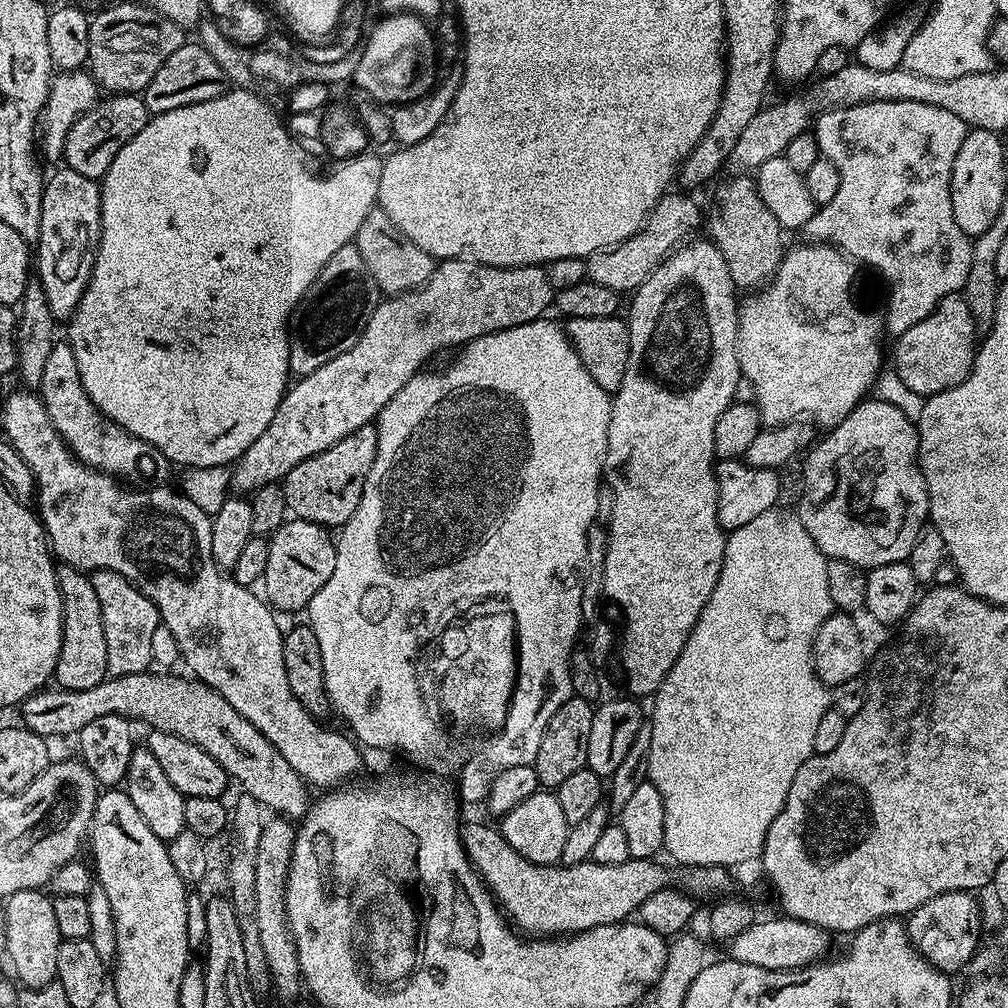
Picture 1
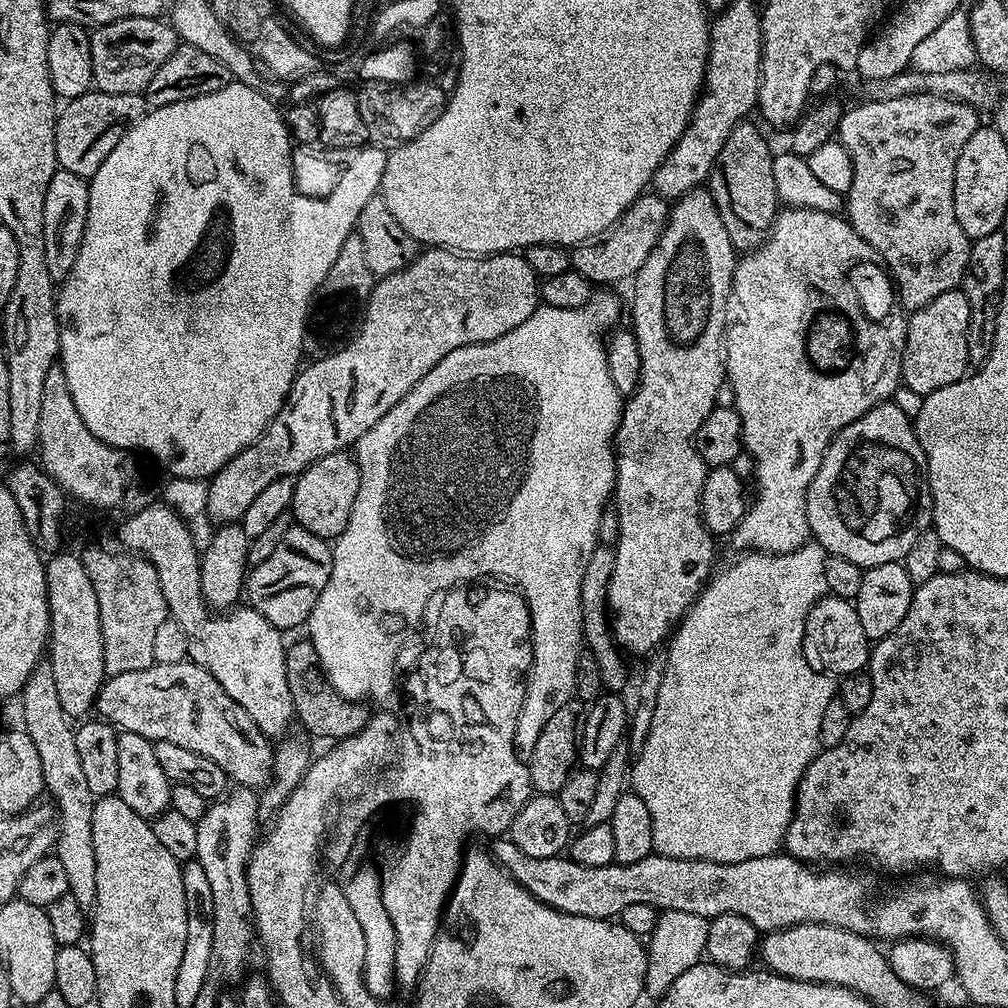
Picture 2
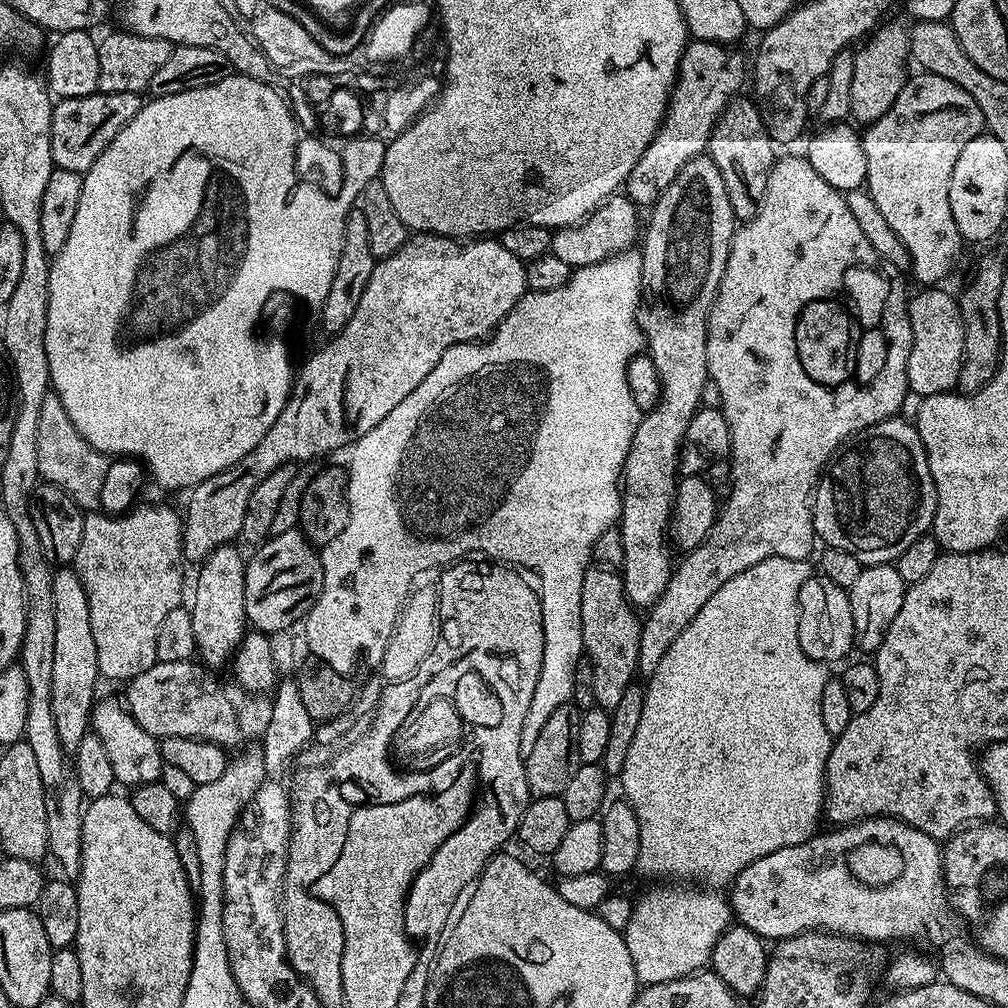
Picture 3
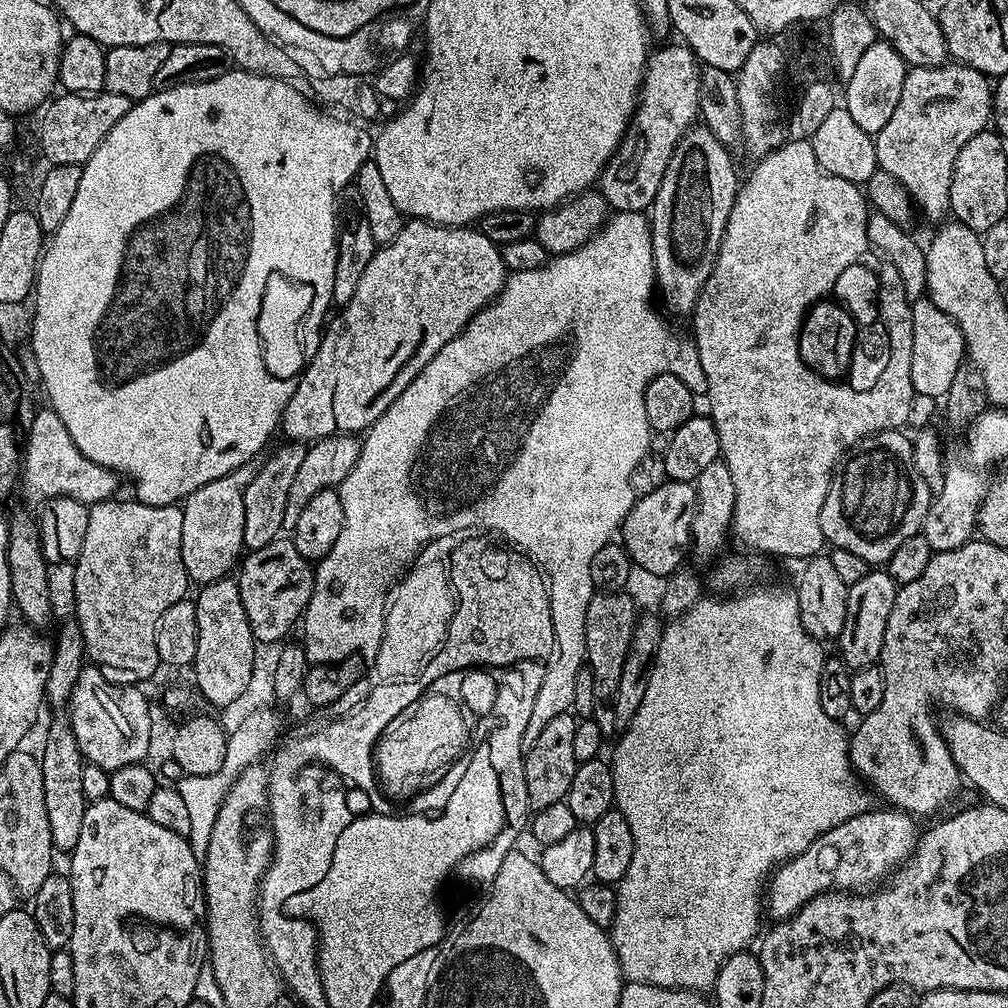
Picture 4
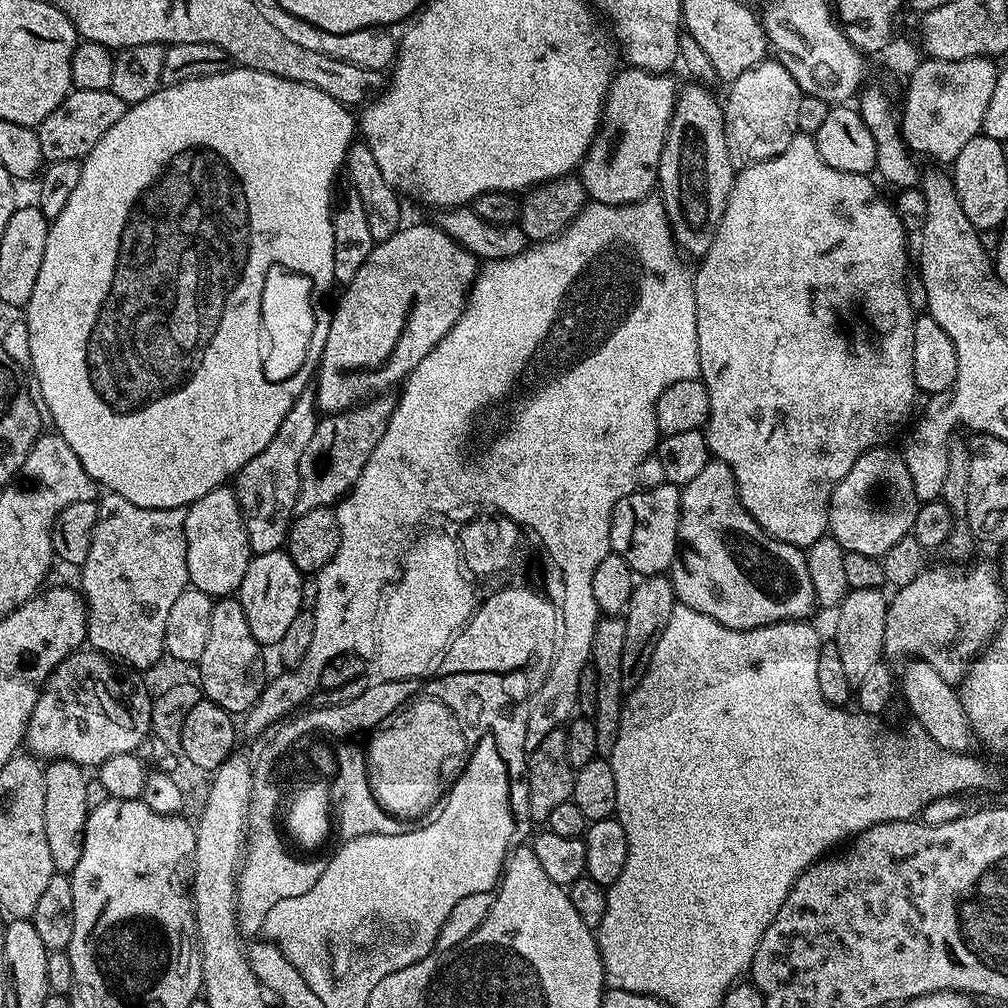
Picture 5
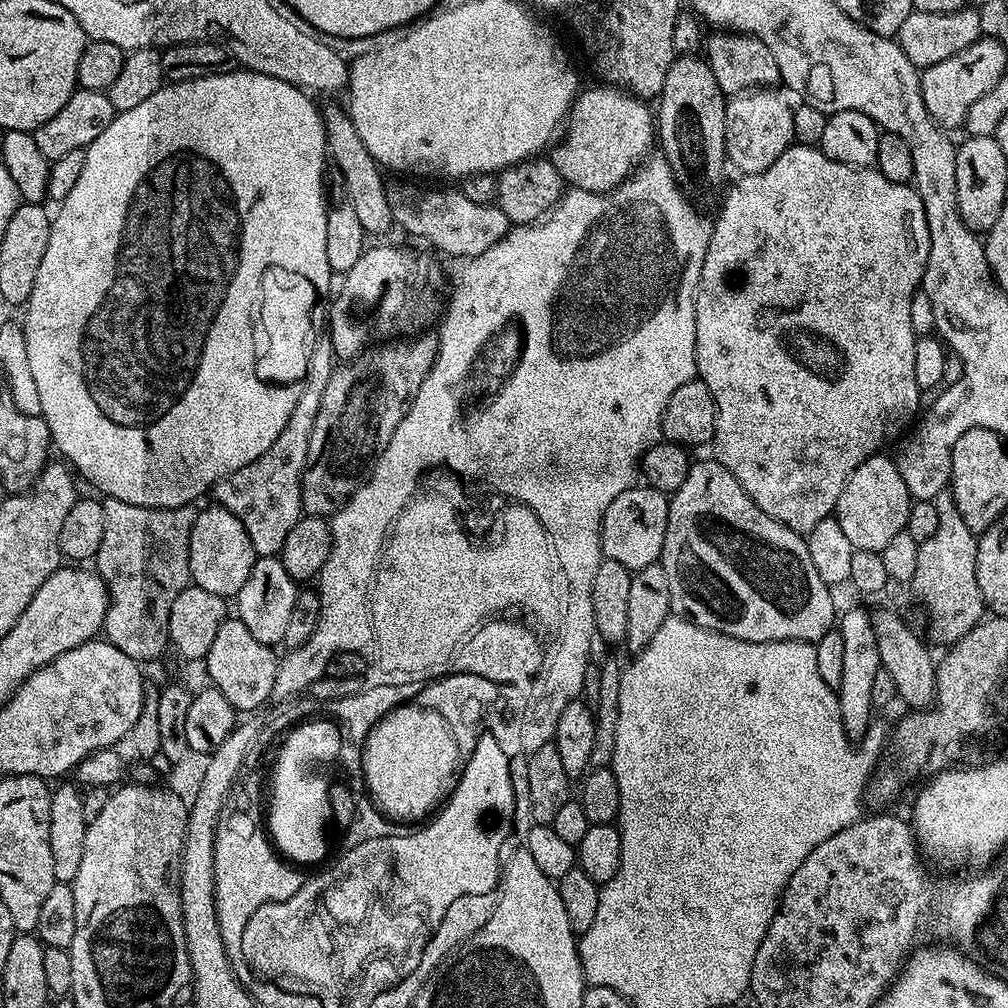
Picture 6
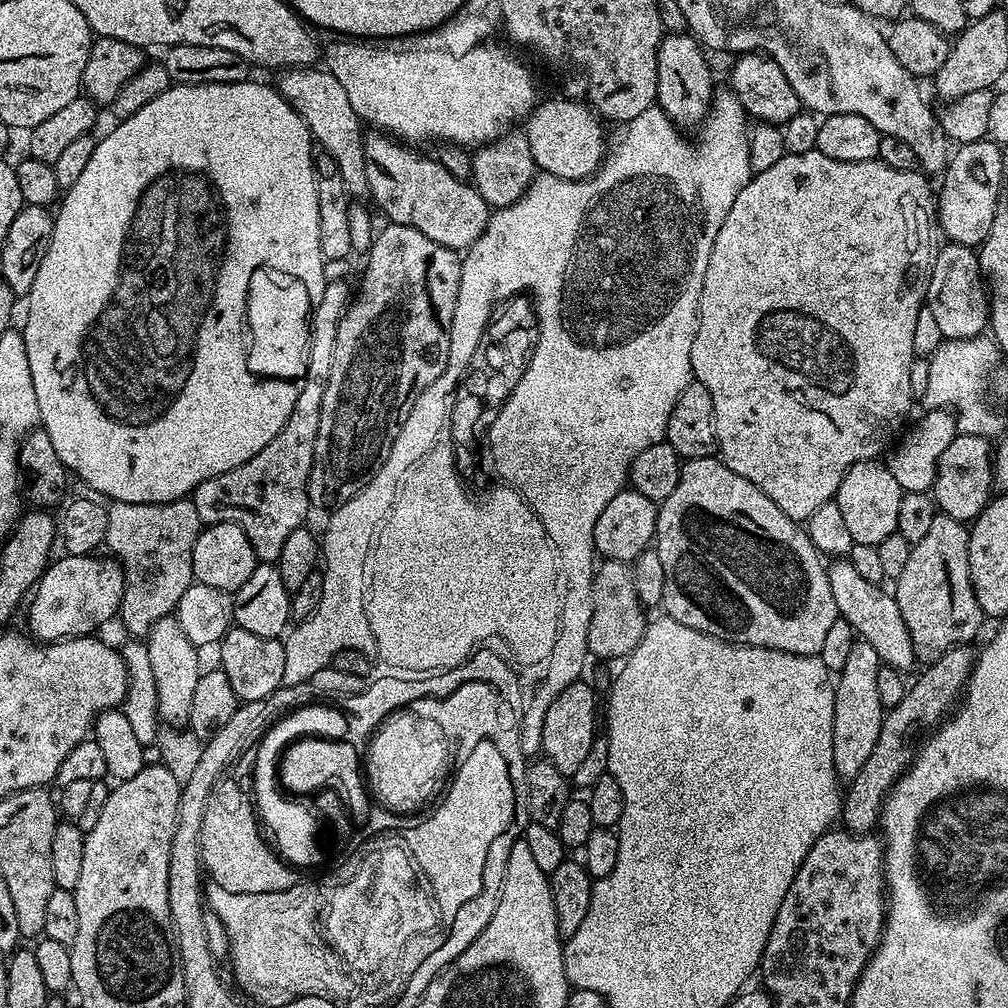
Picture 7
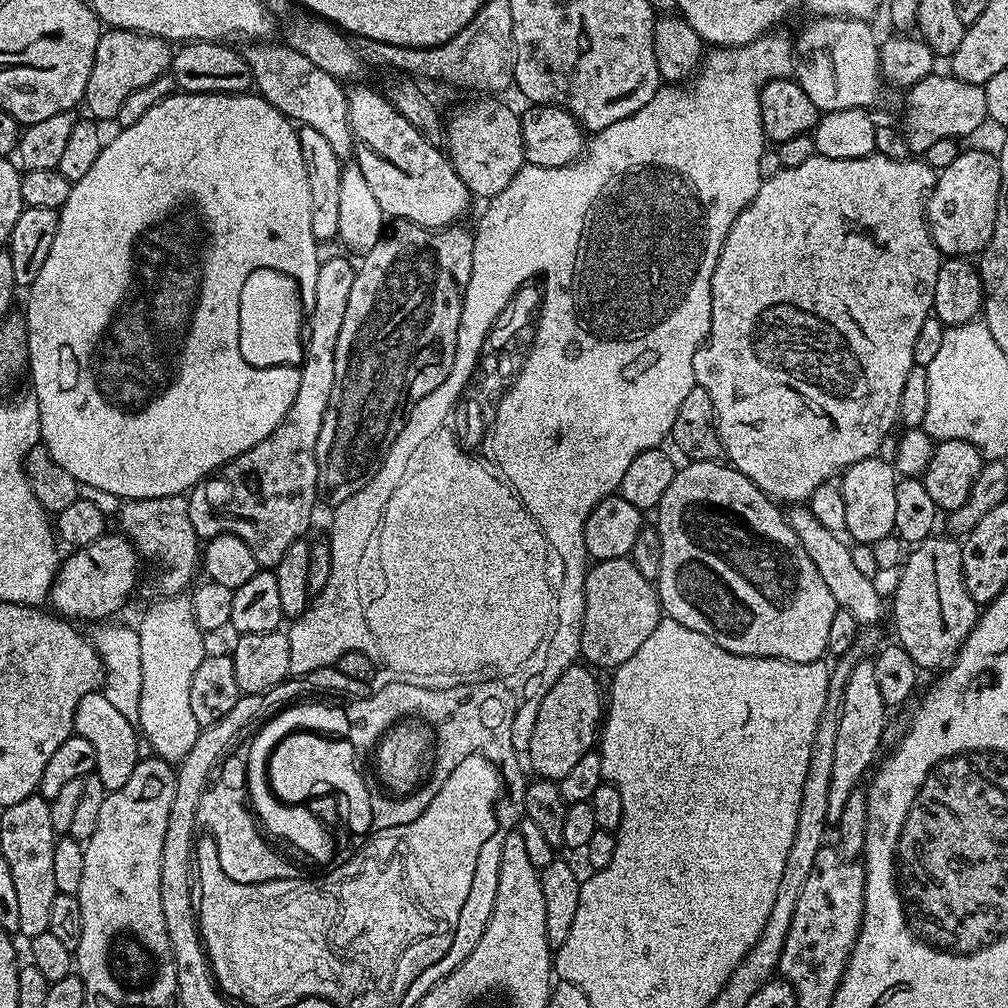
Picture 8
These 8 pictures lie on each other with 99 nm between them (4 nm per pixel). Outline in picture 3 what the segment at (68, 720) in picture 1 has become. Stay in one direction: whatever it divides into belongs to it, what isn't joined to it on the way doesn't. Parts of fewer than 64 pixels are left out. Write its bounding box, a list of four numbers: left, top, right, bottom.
[126,662,242,750]

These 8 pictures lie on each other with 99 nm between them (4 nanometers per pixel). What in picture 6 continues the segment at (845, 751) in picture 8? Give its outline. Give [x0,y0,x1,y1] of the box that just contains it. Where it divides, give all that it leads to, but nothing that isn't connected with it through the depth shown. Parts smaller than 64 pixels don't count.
[838,608,880,741]

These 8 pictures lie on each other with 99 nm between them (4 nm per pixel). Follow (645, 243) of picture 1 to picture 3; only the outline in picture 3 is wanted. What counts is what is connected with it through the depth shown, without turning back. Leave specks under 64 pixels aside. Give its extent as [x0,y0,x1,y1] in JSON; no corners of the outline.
[551,194,642,270]

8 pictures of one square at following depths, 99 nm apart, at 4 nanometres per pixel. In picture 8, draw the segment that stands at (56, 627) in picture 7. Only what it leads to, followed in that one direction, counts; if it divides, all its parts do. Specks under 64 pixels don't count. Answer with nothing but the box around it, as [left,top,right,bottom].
[50,534,142,622]

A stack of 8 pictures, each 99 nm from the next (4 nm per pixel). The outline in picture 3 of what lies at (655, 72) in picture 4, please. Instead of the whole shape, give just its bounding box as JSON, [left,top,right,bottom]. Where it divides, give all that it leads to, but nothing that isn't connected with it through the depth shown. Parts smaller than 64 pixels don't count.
[626,40,746,205]

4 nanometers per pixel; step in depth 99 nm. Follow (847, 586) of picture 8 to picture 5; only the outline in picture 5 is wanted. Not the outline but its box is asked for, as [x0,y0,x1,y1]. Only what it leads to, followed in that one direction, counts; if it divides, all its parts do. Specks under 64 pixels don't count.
[898,659,974,752]

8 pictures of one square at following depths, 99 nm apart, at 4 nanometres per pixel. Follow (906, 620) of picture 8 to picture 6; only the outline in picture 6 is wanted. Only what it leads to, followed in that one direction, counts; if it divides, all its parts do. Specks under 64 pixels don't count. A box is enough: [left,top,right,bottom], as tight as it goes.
[910,491,986,646]

